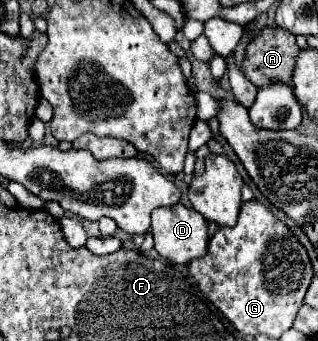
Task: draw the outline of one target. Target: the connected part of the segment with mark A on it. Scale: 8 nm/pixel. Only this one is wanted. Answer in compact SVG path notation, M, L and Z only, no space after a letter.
M263 28L249 42L241 70L259 88L275 82L293 86L291 80L297 54L299 46L293 34L283 28Z

